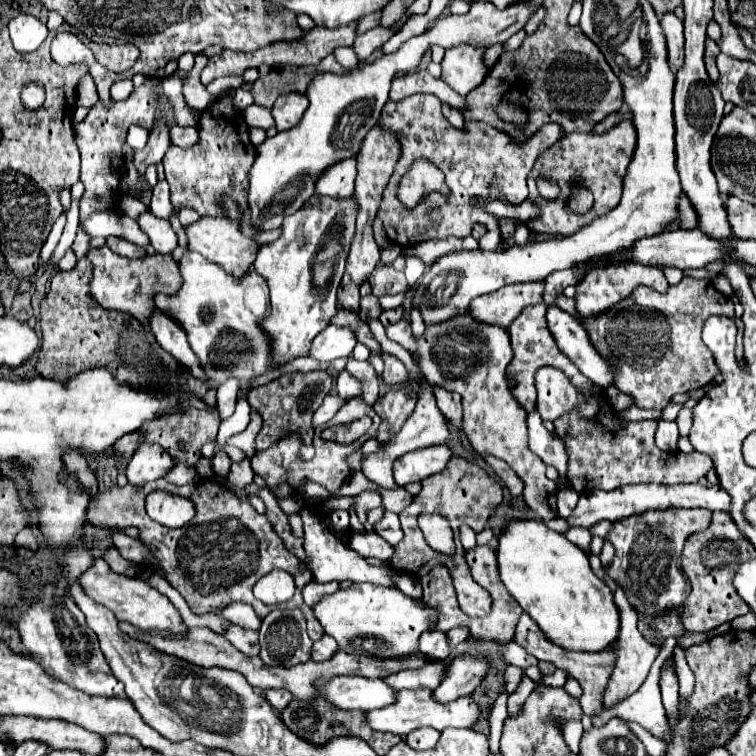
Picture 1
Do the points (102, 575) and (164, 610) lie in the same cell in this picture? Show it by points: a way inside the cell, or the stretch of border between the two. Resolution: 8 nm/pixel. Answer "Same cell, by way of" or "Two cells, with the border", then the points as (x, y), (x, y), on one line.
Same cell, by way of (158, 611)

